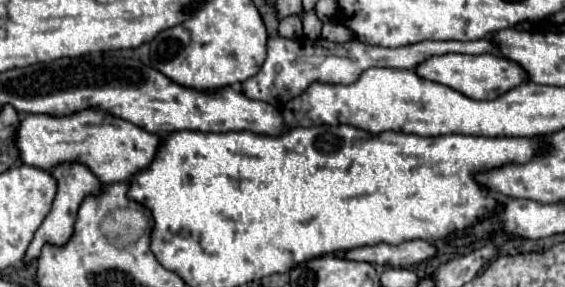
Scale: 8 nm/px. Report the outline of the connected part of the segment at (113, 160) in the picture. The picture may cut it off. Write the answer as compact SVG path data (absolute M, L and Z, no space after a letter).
M98 107L82 109L70 115L24 115L16 137L22 163L50 171L66 159L86 163L102 183L130 181L154 161L162 139L146 129L110 115Z

